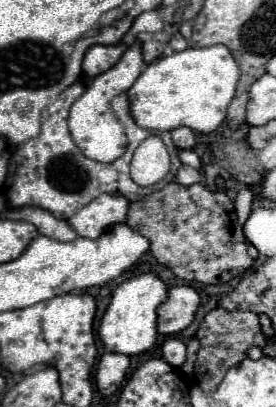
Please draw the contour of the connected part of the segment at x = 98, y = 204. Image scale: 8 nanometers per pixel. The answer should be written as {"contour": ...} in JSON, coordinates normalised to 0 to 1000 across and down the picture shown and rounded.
{"contour":[[[373,474],[322,504],[286,514],[250,538],[250,553],[279,568],[279,577],[315,587],[351,587],[359,577],[402,568],[417,553],[453,548],[460,518],[467,518],[467,494],[446,479]]]}

